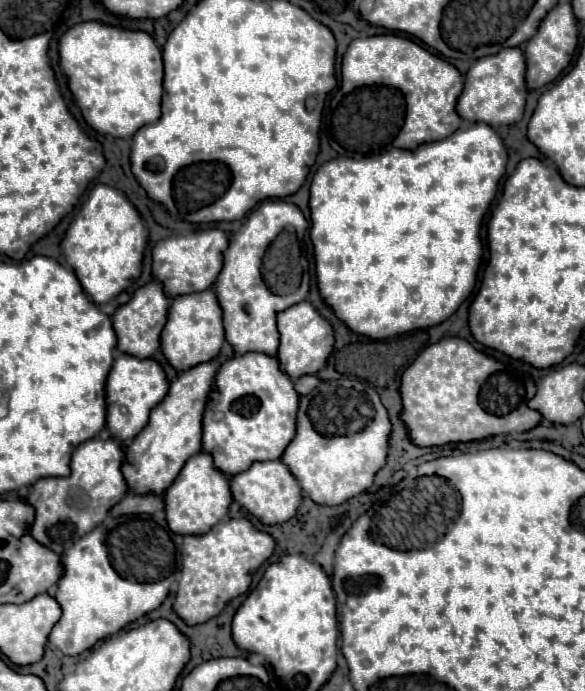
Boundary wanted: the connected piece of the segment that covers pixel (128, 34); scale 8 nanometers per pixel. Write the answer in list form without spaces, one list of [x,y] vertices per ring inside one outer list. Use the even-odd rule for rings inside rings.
[[[80,22],[60,38],[60,66],[70,80],[70,90],[82,108],[86,122],[100,134],[128,138],[142,126],[160,118],[162,98],[162,52],[156,40],[142,30],[128,30],[122,26],[108,26],[102,22]]]

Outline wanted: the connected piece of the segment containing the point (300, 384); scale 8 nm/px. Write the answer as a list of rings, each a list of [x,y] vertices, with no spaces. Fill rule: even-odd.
[[[310,374],[310,376],[302,376],[302,378],[298,378],[296,382],[294,382],[294,386],[296,386],[296,390],[298,390],[298,394],[308,394],[310,390],[314,390],[316,386],[320,384],[320,378],[316,376],[316,374]]]

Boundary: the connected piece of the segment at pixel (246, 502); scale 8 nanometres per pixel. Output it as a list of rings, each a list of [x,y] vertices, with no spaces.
[[[282,460],[254,462],[248,470],[230,478],[230,488],[234,500],[250,514],[260,518],[264,524],[282,524],[290,520],[296,514],[302,500],[302,488]]]

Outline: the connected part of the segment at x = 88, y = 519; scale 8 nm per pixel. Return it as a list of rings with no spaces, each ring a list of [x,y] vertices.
[[[90,438],[82,442],[72,456],[72,474],[64,478],[40,478],[28,502],[36,508],[36,520],[32,524],[32,536],[44,546],[52,548],[58,554],[64,554],[78,538],[88,534],[98,526],[114,504],[122,500],[128,492],[126,478],[122,474],[122,462],[126,460],[124,444],[116,438]]]

